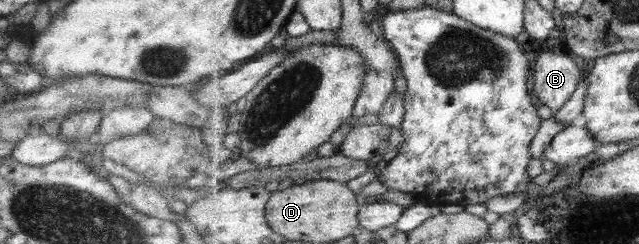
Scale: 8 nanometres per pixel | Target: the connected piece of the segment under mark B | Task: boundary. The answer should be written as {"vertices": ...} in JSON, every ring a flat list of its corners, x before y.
{"vertices":[[558,48,555,50,546,50,540,52,534,66,532,66,532,81,534,94,540,99,540,105,549,107,553,114,557,114,564,104,575,94,580,82,584,80,582,70,578,64,571,58,571,53,566,49]]}

